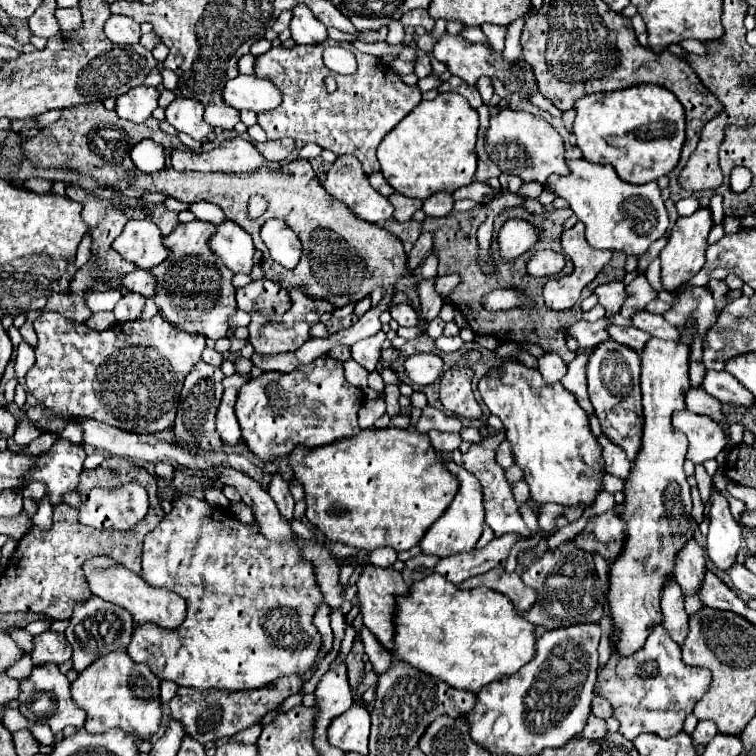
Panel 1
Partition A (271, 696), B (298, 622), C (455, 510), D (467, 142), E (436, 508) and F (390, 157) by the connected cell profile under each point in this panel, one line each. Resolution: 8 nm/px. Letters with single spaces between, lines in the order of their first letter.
A
B
C
D F
E

